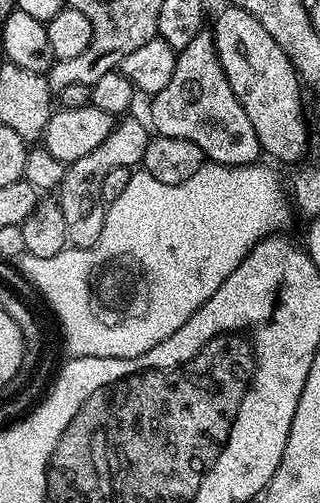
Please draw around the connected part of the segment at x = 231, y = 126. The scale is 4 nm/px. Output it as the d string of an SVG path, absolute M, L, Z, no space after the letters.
M198 32L187 47L177 53L175 71L171 71L171 80L163 91L152 94L149 105L148 120L153 120L152 128L162 137L187 139L195 143L205 152L206 158L214 165L252 165L262 156L261 144L257 138L255 127L251 127L251 119L247 119L247 111L235 99L231 91L231 83L227 83L227 75L217 58L217 48L213 42L212 32Z

